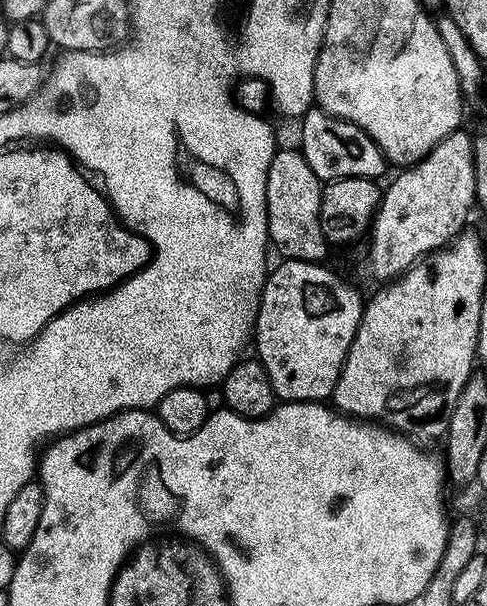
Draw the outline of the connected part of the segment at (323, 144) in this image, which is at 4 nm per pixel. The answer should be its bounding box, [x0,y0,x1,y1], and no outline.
[299,105,389,181]

